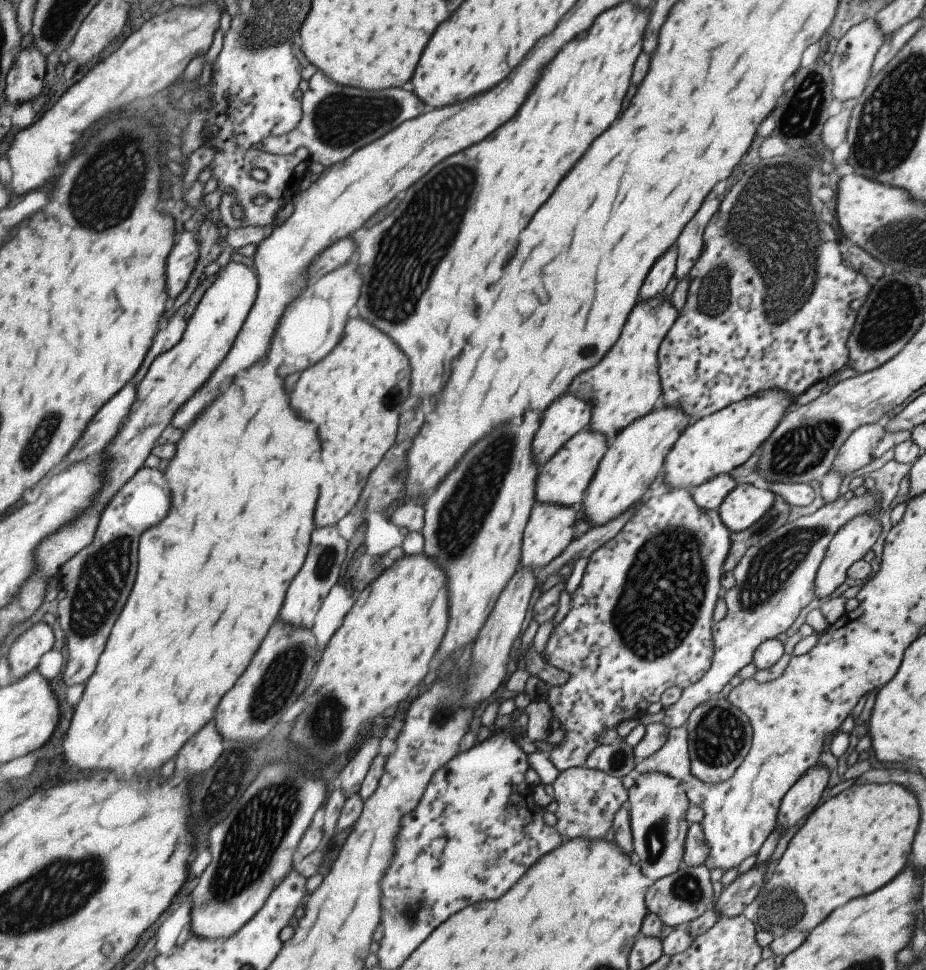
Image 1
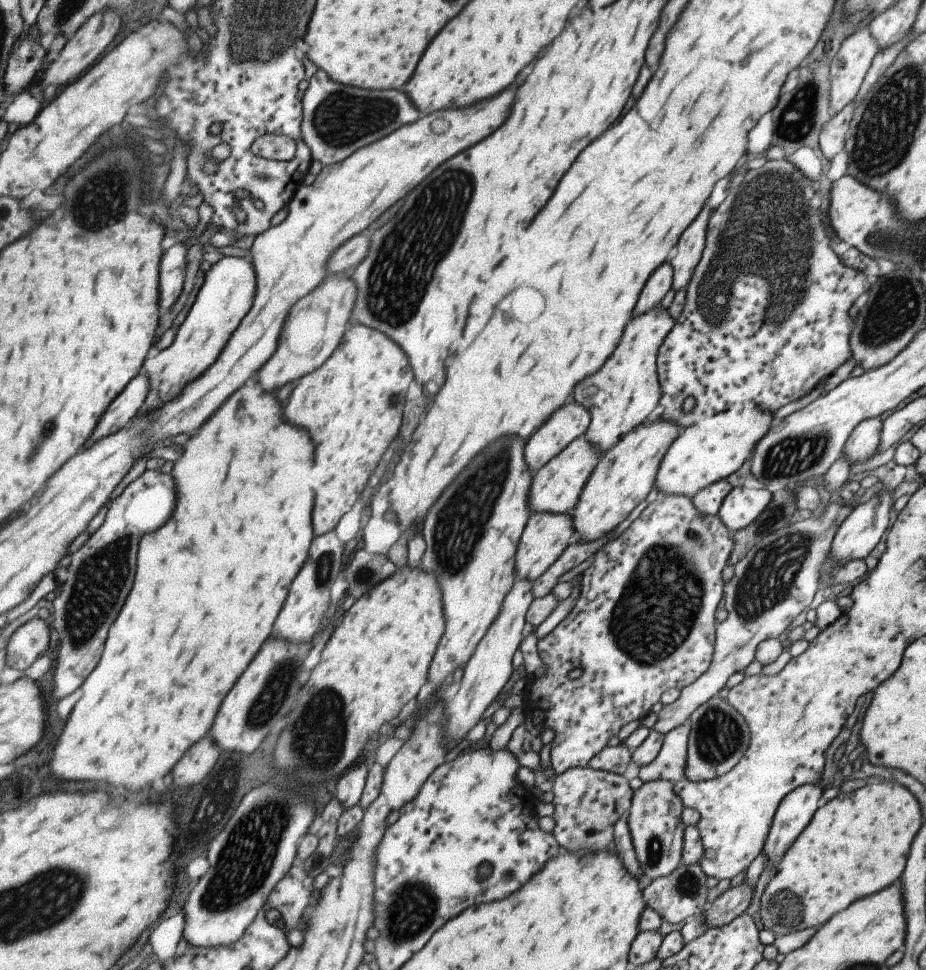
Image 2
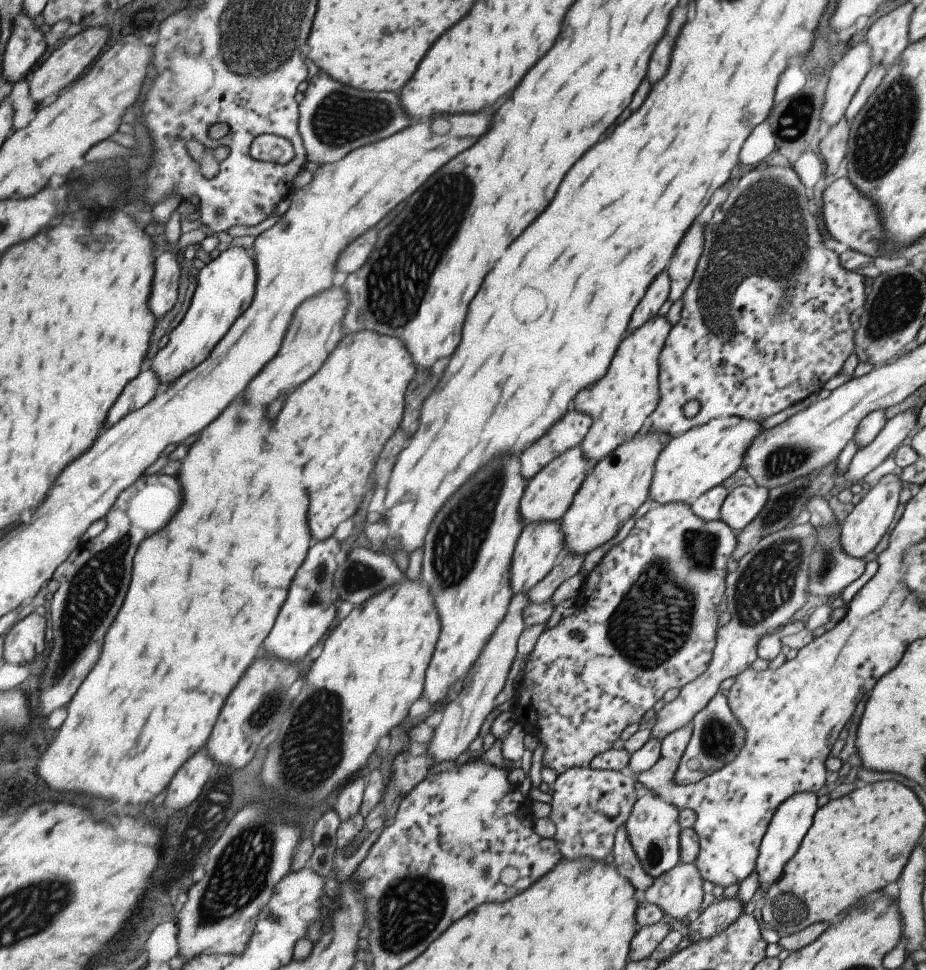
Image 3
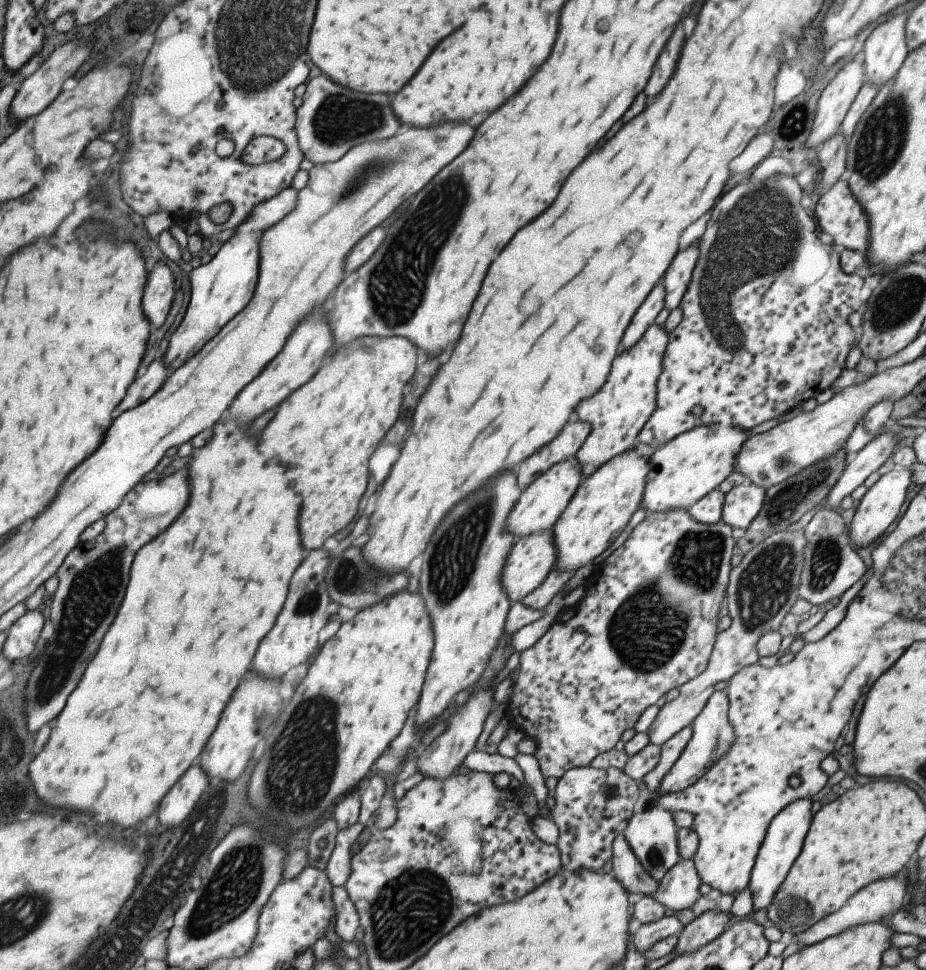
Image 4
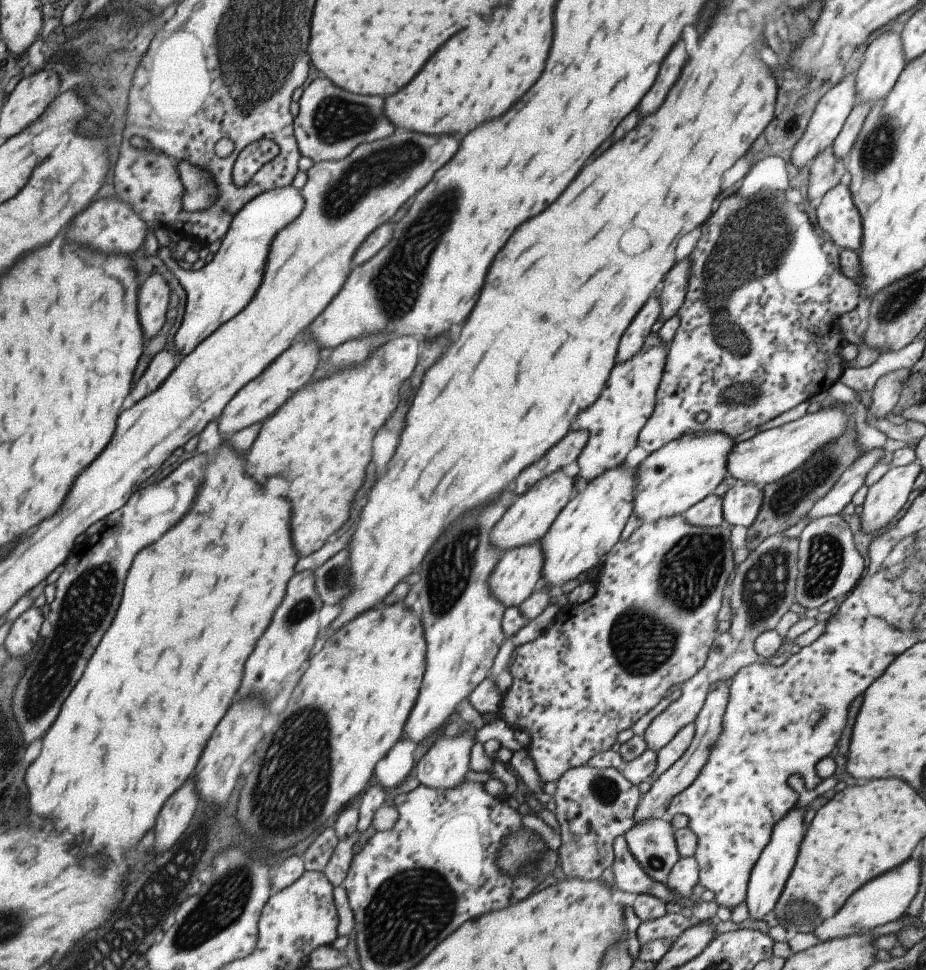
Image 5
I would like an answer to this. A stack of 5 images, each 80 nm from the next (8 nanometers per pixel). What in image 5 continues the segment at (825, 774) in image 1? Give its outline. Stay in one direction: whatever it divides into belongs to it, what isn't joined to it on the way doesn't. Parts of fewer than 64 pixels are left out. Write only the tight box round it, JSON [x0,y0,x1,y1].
[744,807,805,920]

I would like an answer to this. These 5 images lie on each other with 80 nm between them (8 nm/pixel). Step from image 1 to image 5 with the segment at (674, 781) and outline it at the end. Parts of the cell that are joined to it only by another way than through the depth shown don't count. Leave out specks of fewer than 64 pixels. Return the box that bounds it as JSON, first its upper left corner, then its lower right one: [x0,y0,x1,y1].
[622,818,679,883]

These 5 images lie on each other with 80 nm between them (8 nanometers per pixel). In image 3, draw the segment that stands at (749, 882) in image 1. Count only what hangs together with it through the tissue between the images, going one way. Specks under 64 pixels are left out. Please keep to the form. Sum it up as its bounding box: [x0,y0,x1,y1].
[683,898,744,942]

